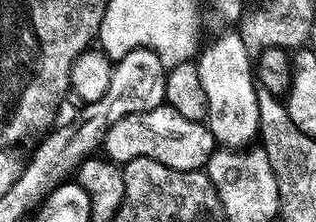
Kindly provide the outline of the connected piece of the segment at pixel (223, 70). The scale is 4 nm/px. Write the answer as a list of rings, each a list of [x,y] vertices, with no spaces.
[[[237,32],[219,35],[205,51],[200,51],[195,63],[198,79],[206,93],[205,118],[209,131],[212,134],[250,134],[256,139],[260,124],[256,99],[259,86],[255,81],[250,50],[244,46],[240,35]]]

